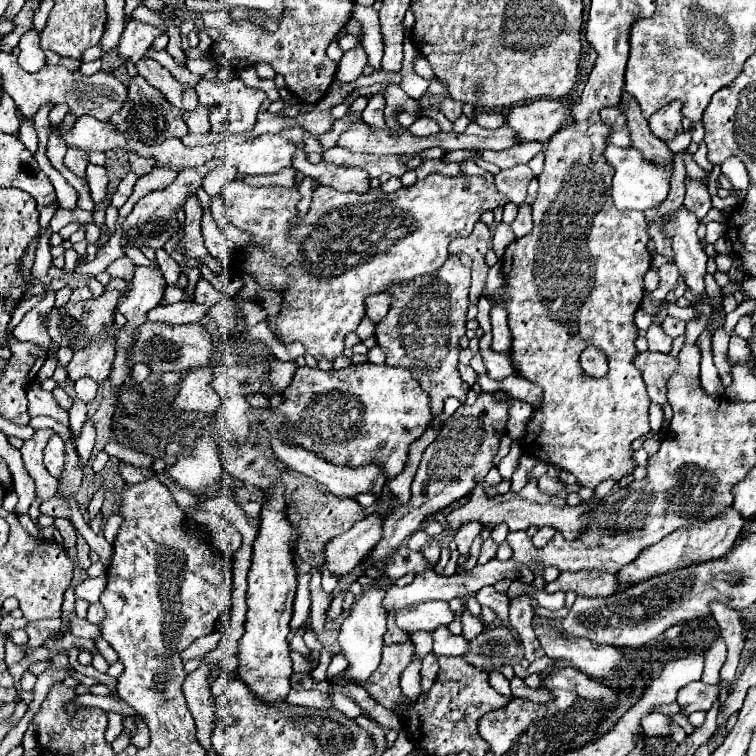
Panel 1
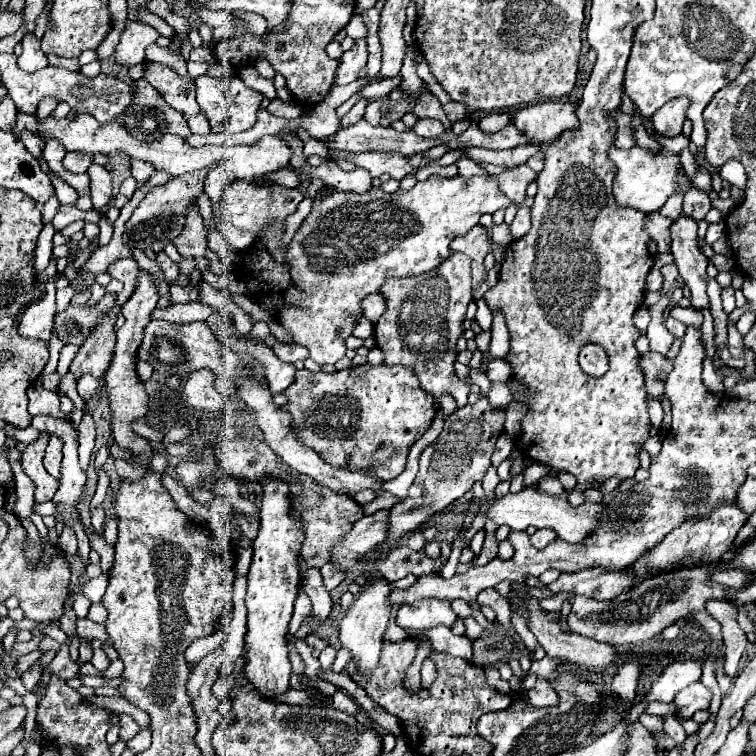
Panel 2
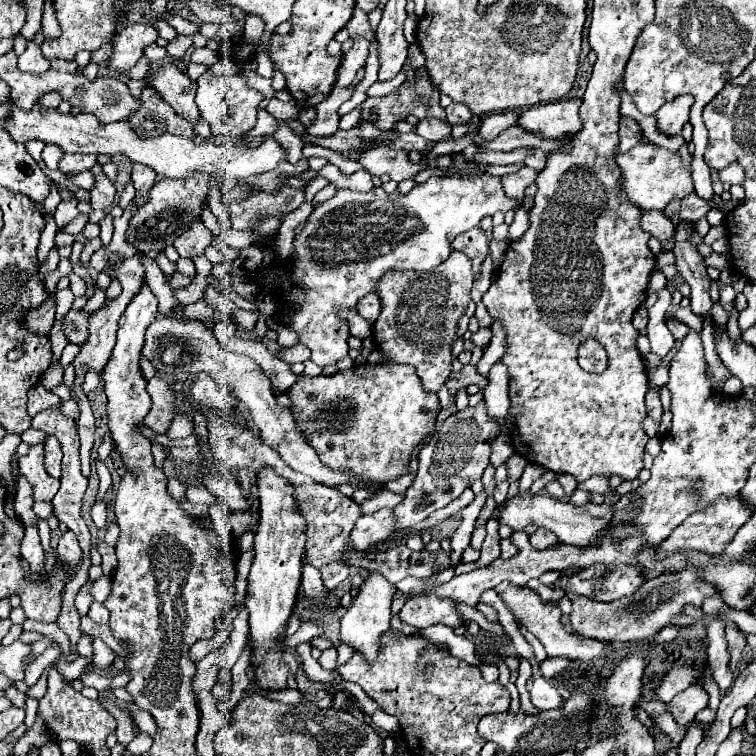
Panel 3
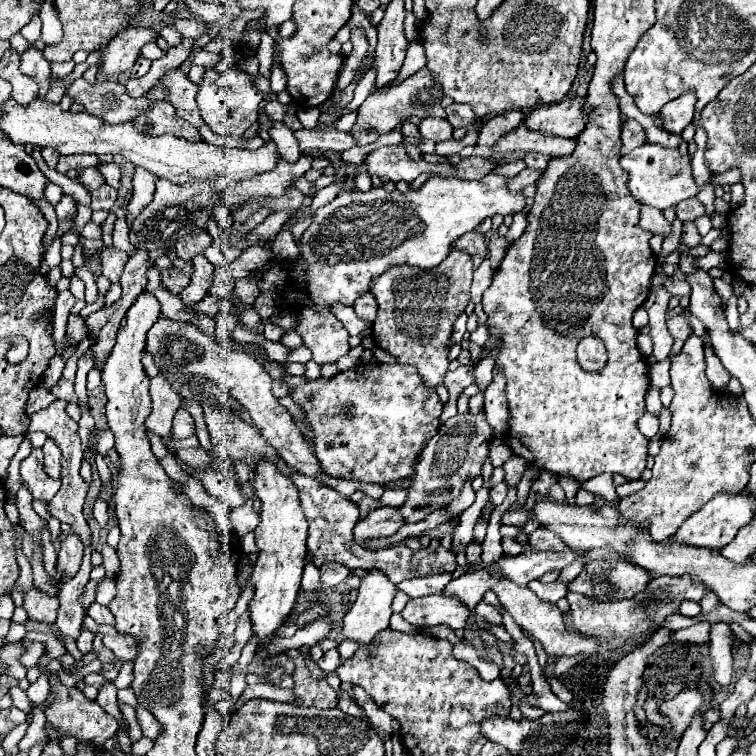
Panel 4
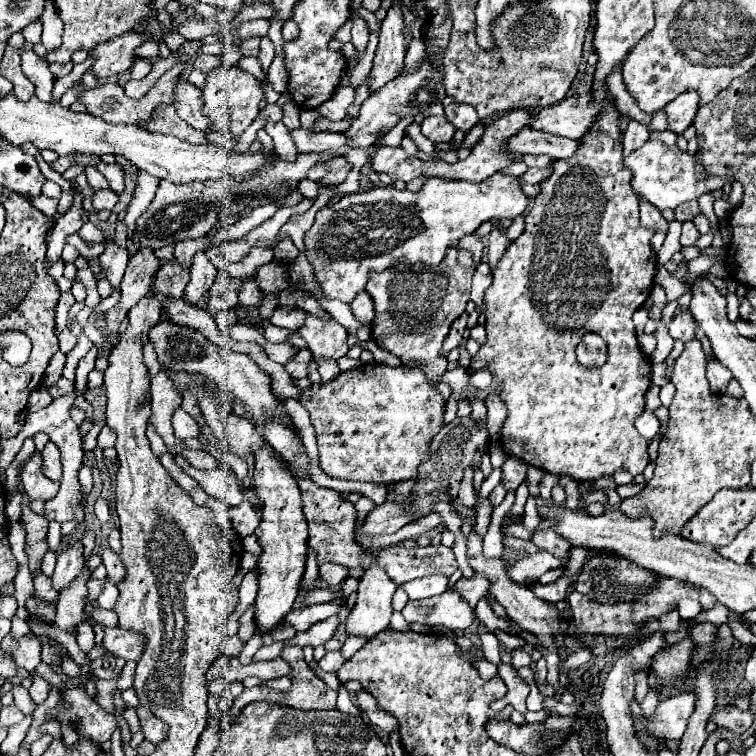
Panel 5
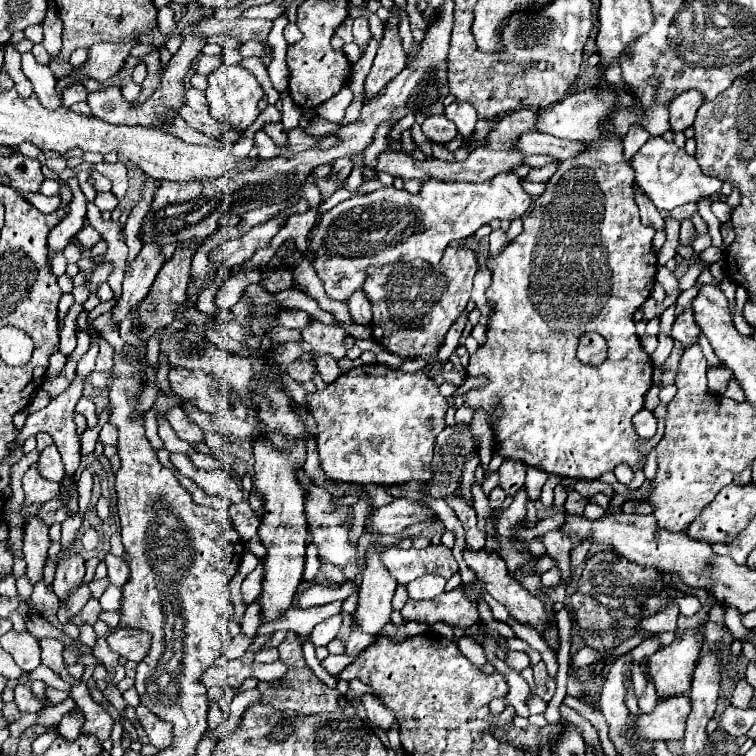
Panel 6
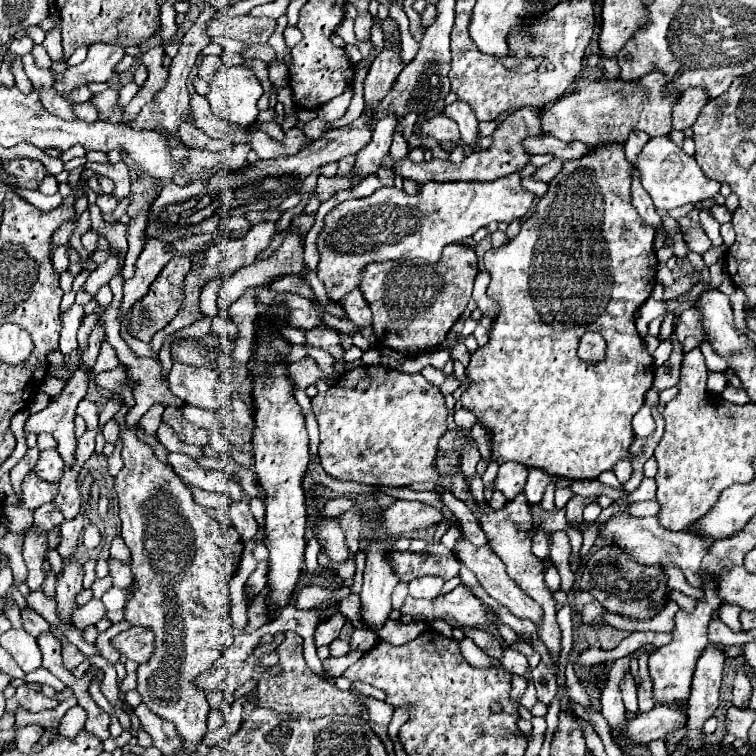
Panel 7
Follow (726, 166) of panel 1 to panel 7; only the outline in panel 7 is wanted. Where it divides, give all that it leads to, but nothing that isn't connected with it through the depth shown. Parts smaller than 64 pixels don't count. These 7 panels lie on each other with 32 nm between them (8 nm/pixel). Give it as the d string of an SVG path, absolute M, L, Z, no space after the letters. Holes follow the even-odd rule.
M666 136L650 138L648 144L642 148L640 156L636 158L634 168L640 174L642 188L650 194L650 198L658 210L672 210L672 208L684 206L684 204L698 204L702 200L714 198L720 190L720 184L716 184L716 180L708 180L702 174L696 160L692 156L684 154L684 150L678 148Z

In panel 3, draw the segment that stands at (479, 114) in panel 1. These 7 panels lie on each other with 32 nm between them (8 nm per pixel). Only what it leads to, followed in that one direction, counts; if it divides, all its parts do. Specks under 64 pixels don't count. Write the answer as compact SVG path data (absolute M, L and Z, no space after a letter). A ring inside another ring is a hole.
M516 112L484 116L482 122L480 122L480 126L478 126L478 132L482 134L482 138L494 138L496 134L500 134L500 130L504 130L504 128L516 124L516 118L518 118Z

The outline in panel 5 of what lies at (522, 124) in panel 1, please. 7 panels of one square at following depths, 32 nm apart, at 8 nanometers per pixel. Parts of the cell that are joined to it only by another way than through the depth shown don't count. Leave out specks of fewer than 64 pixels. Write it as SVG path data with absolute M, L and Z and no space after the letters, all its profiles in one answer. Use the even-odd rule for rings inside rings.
M590 94L570 96L554 106L546 106L538 112L532 112L530 128L548 132L554 136L564 136L580 140L592 126L596 114L600 112L598 104L590 102Z

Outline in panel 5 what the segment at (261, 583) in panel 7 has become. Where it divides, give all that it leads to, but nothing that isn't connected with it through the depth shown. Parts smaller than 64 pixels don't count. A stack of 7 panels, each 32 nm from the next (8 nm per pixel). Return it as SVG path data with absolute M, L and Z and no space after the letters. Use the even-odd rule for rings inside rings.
M256 569L248 572L241 583L239 588L239 601L238 605L234 612L238 612L239 617L246 611L250 604L252 604L256 598L256 594L258 592L258 582L256 580L256 576L258 572Z

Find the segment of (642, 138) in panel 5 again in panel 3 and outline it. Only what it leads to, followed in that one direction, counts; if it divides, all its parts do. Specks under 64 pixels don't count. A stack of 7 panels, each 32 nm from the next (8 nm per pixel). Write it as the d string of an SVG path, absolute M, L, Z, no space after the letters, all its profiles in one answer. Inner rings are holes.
M620 116L620 132L618 132L618 136L620 136L618 148L620 148L622 152L638 146L640 128L638 128L636 120L632 120L632 118L628 118L628 116Z

